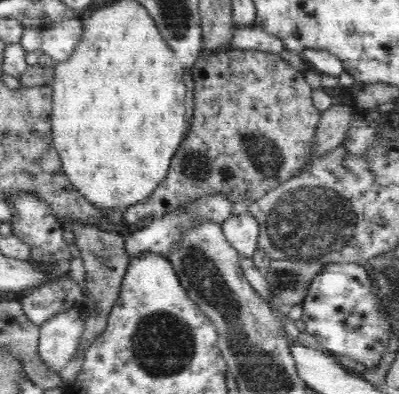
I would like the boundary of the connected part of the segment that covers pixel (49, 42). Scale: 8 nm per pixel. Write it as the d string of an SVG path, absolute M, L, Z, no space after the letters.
M71 18L44 29L41 51L56 62L66 61L76 50L83 37L83 23Z

